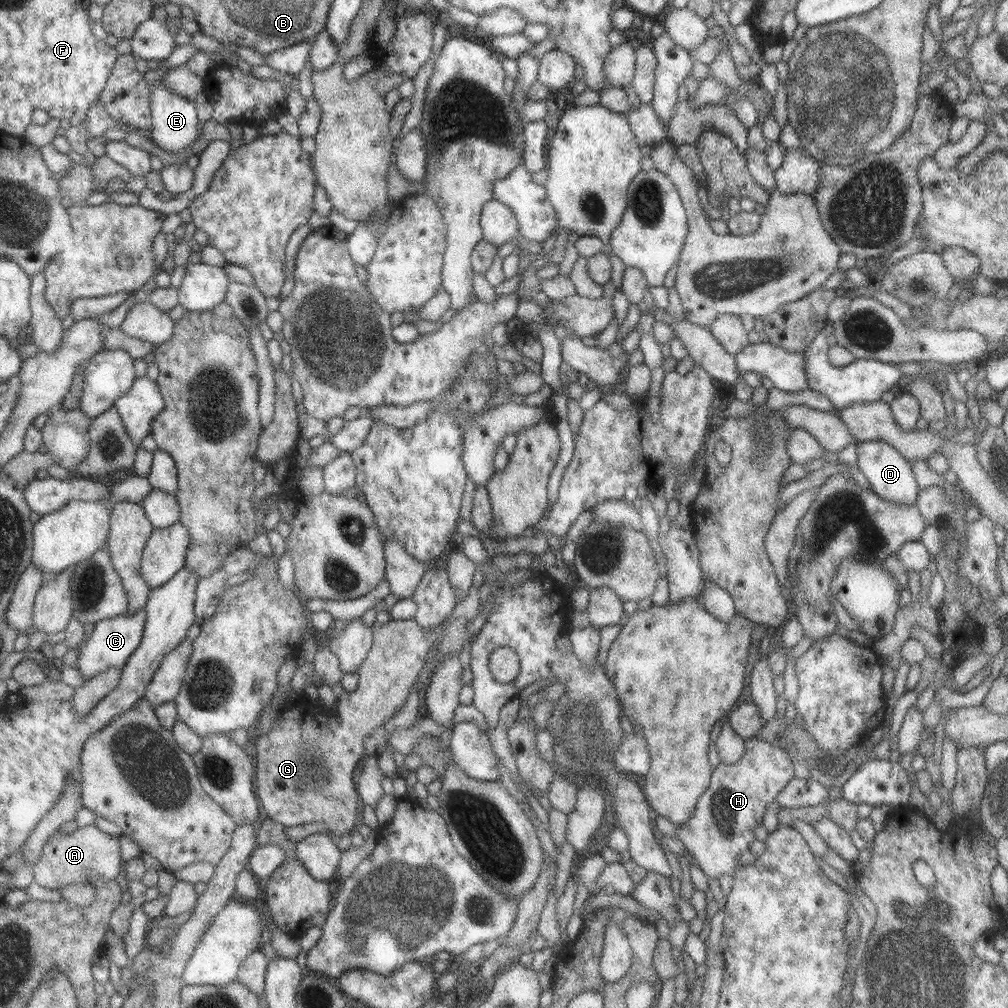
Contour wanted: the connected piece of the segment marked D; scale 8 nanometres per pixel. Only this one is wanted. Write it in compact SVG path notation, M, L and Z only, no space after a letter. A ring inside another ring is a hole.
M864 441L857 444L857 459L857 468L867 480L870 490L879 498L890 504L906 505L906 508L916 505L920 489L912 471L912 463L898 449L880 441Z

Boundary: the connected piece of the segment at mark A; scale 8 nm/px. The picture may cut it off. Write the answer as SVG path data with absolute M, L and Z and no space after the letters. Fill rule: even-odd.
M94 823L78 828L70 834L56 833L44 847L44 852L35 868L35 881L50 890L61 890L71 884L87 884L90 878L103 878L106 882L116 880L124 872L122 837L114 837L100 830Z

